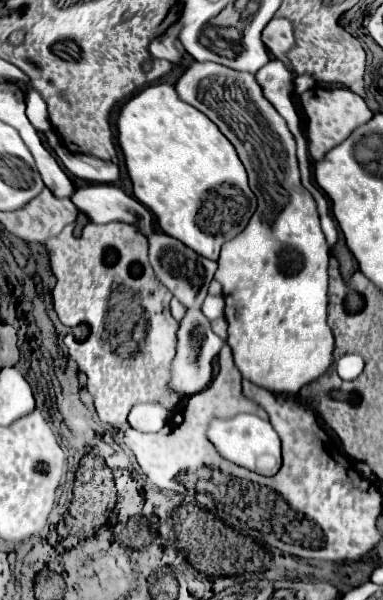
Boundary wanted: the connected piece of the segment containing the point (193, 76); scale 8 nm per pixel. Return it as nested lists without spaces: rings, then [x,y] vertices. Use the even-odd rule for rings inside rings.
[[[193,62],[193,64],[185,70],[185,74],[179,78],[179,82],[177,82],[175,88],[177,88],[177,94],[179,94],[179,98],[181,98],[183,102],[189,102],[189,104],[195,106],[197,110],[201,110],[205,116],[209,116],[209,118],[219,126],[219,130],[227,136],[227,140],[235,146],[235,150],[237,150],[243,166],[247,168],[249,186],[251,186],[251,190],[255,192],[257,202],[259,202],[259,206],[257,206],[255,214],[251,216],[247,228],[245,228],[239,236],[235,236],[233,240],[229,240],[229,242],[221,248],[221,256],[219,256],[219,260],[217,260],[219,268],[217,268],[217,272],[215,272],[215,280],[221,282],[221,286],[223,286],[223,298],[225,298],[225,304],[227,304],[227,308],[225,308],[225,318],[227,318],[227,322],[229,322],[229,346],[231,346],[231,350],[233,350],[235,364],[237,364],[237,368],[241,370],[243,378],[247,378],[247,380],[251,380],[251,382],[255,382],[255,384],[259,384],[259,386],[263,386],[263,388],[267,388],[267,390],[271,390],[271,392],[275,392],[275,394],[295,394],[295,392],[299,392],[299,388],[301,388],[303,384],[307,384],[307,382],[311,382],[313,378],[325,374],[329,368],[335,368],[337,374],[339,374],[343,380],[355,380],[355,378],[363,372],[363,366],[365,366],[363,358],[361,358],[361,356],[343,356],[339,362],[335,362],[335,358],[333,358],[333,332],[331,332],[331,328],[329,328],[327,324],[329,248],[327,248],[327,242],[325,242],[325,236],[323,236],[323,230],[321,230],[321,224],[319,224],[317,204],[315,204],[313,196],[311,196],[311,194],[303,188],[303,184],[301,184],[301,172],[299,172],[299,162],[297,162],[297,146],[295,146],[293,134],[291,134],[289,128],[287,128],[287,122],[285,122],[283,116],[275,110],[275,106],[273,106],[271,102],[267,102],[267,98],[263,96],[263,88],[255,82],[255,74],[251,74],[251,72],[239,72],[239,70],[233,70],[233,68],[215,64],[215,62],[203,62],[203,64],[201,64],[201,62]]]

